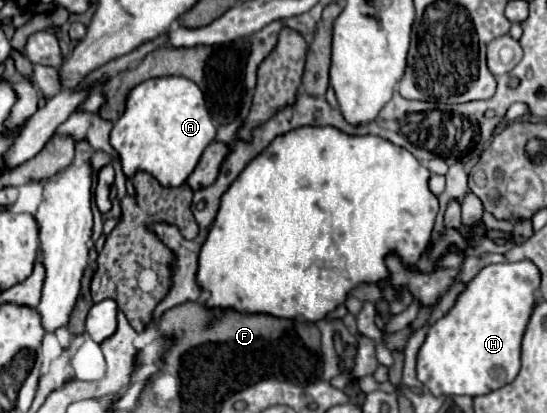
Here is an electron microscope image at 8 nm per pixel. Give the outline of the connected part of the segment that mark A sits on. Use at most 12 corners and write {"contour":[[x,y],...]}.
{"contour":[[183,76],[137,84],[111,130],[125,176],[181,186],[215,126]]}

